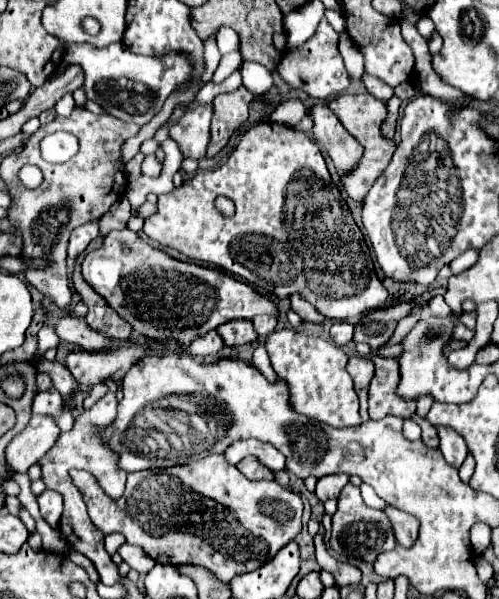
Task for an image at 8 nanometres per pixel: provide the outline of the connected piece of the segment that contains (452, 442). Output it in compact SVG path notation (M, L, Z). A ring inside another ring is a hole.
M437 428L439 430L439 450L443 454L443 458L447 460L447 464L451 464L453 468L459 468L467 456L467 444L465 440L451 428Z

